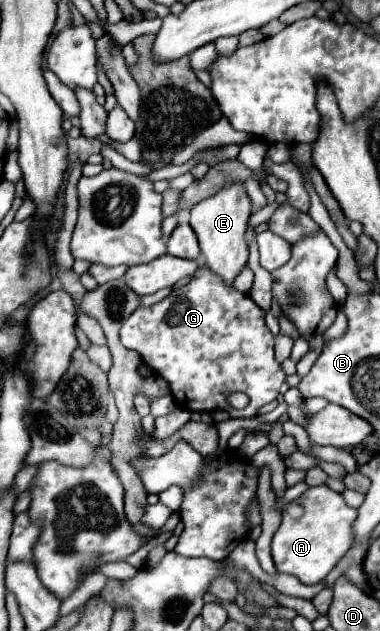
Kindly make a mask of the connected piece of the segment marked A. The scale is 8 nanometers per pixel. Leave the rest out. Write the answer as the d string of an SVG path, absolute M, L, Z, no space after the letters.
M328 485L308 487L282 511L282 523L272 539L276 571L294 575L304 585L320 583L348 553L352 543L352 519L356 519L356 509L348 507L340 493L332 491Z

